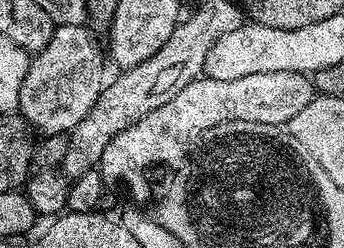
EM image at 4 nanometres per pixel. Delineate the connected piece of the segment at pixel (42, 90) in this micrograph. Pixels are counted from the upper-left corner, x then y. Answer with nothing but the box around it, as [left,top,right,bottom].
[17,25,107,134]

